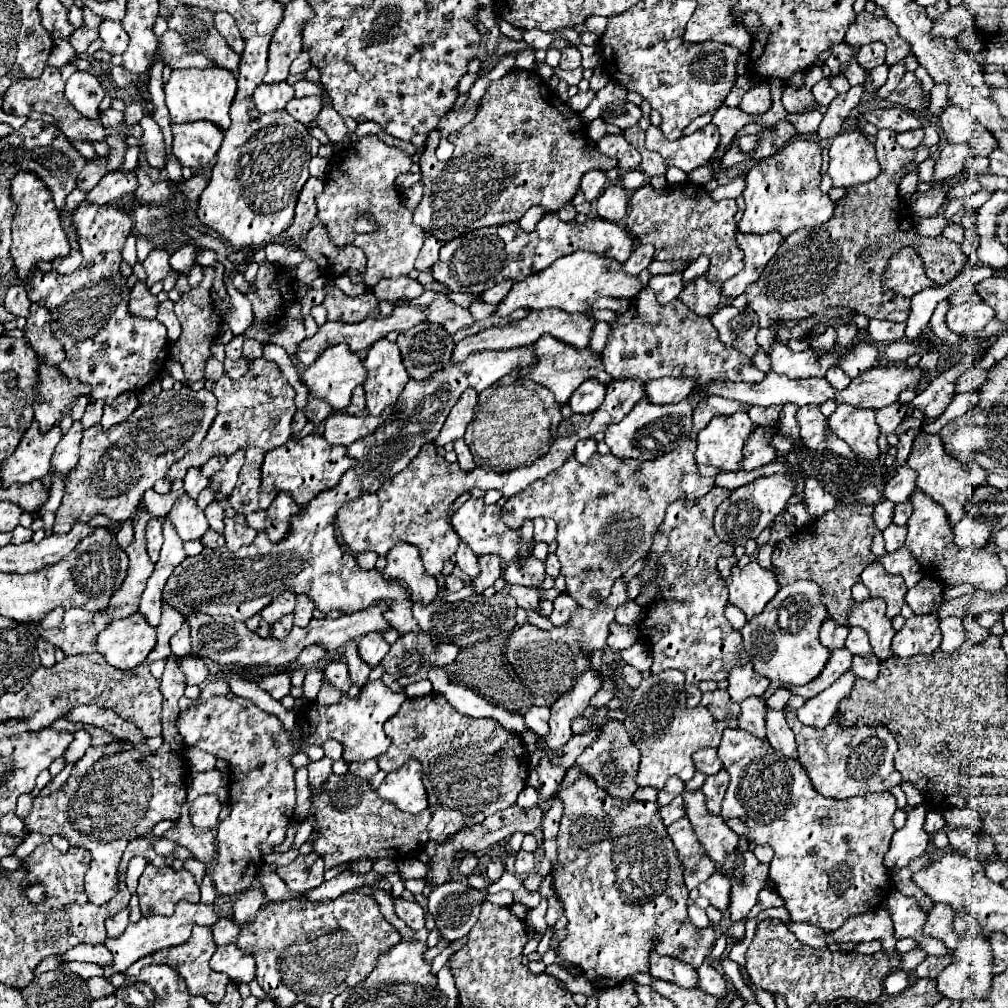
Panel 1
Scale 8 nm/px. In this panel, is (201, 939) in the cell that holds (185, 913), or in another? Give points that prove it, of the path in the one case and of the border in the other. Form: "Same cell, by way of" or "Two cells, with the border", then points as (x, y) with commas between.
Two cells, with the border (148, 956), (187, 943), (195, 925), (212, 927)

